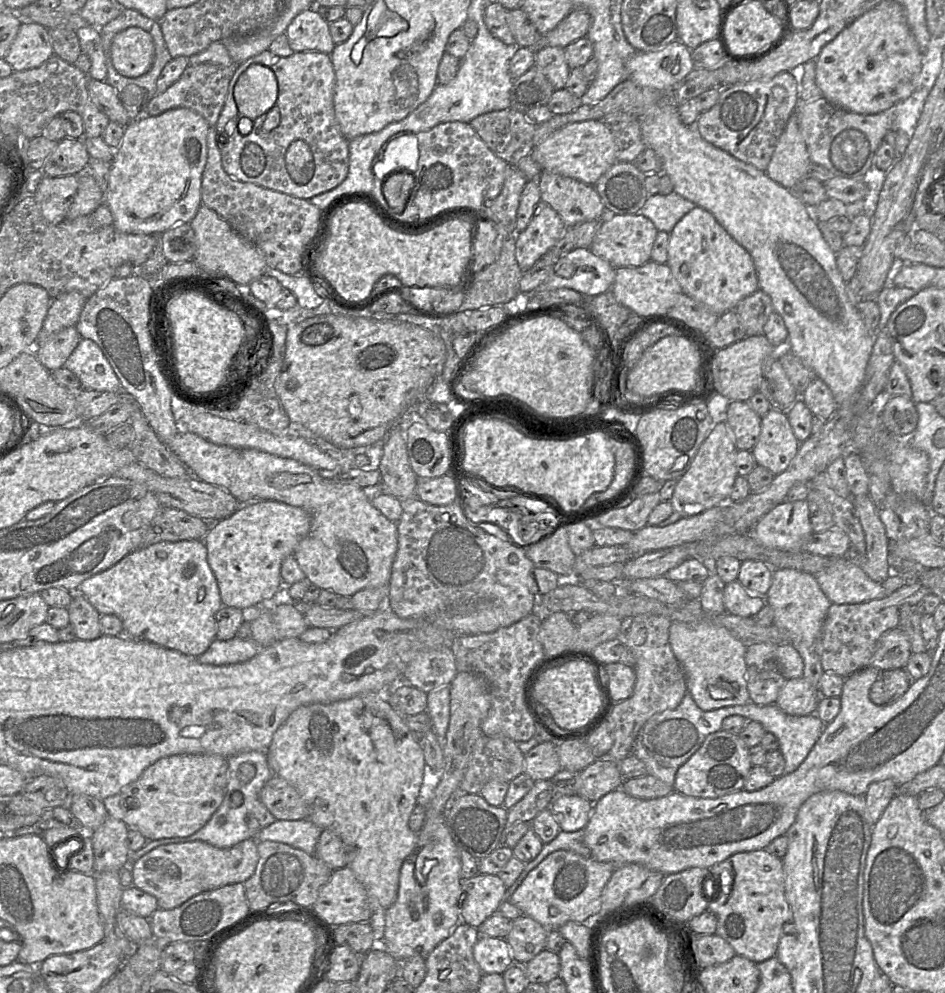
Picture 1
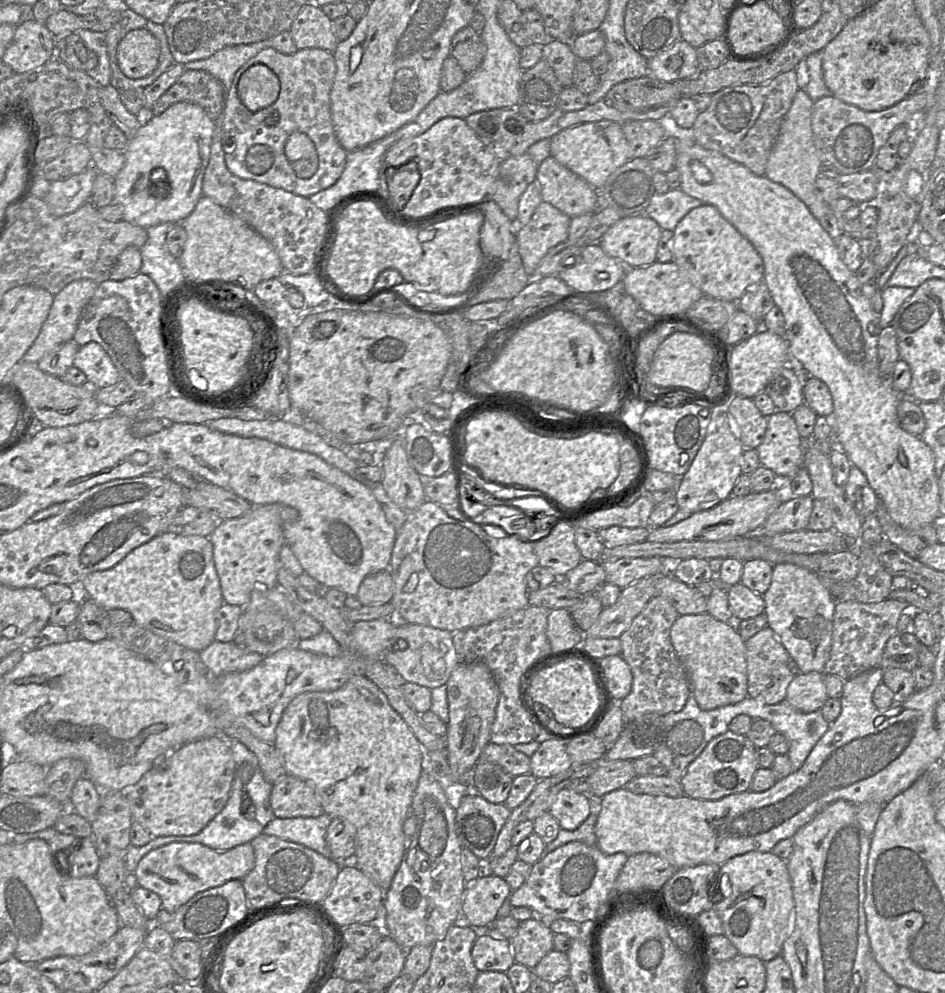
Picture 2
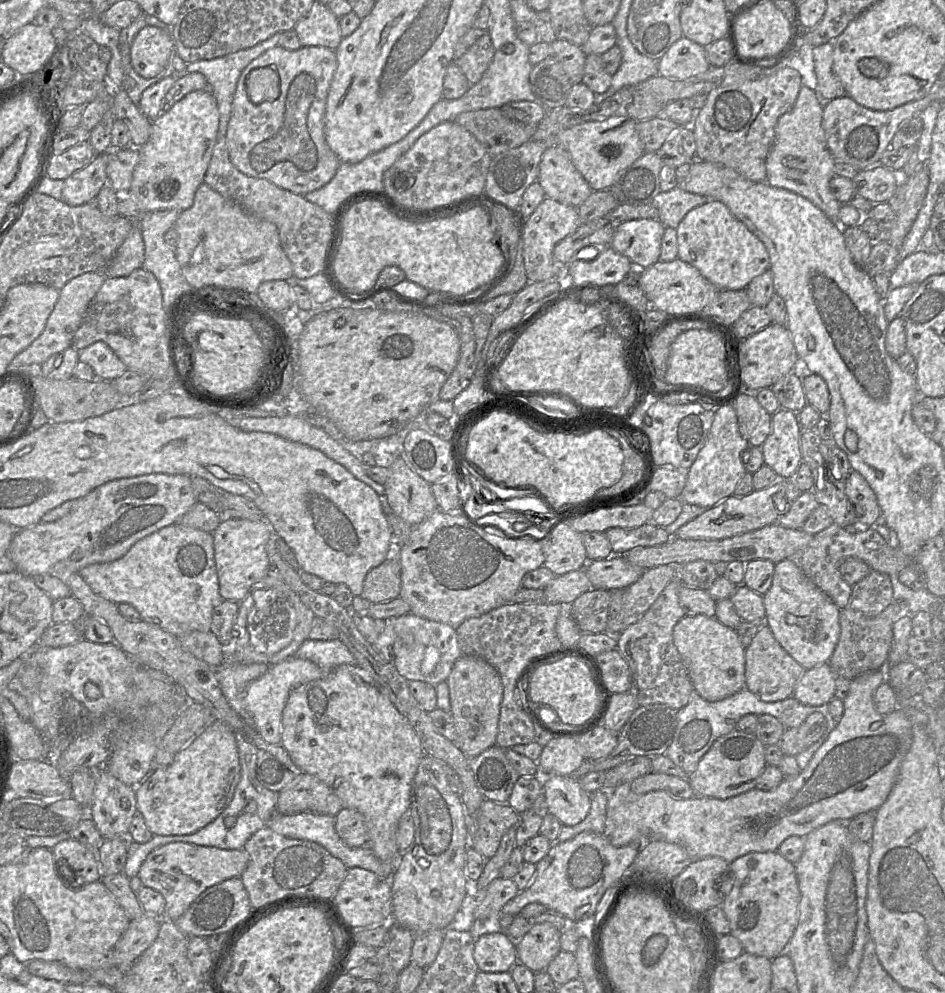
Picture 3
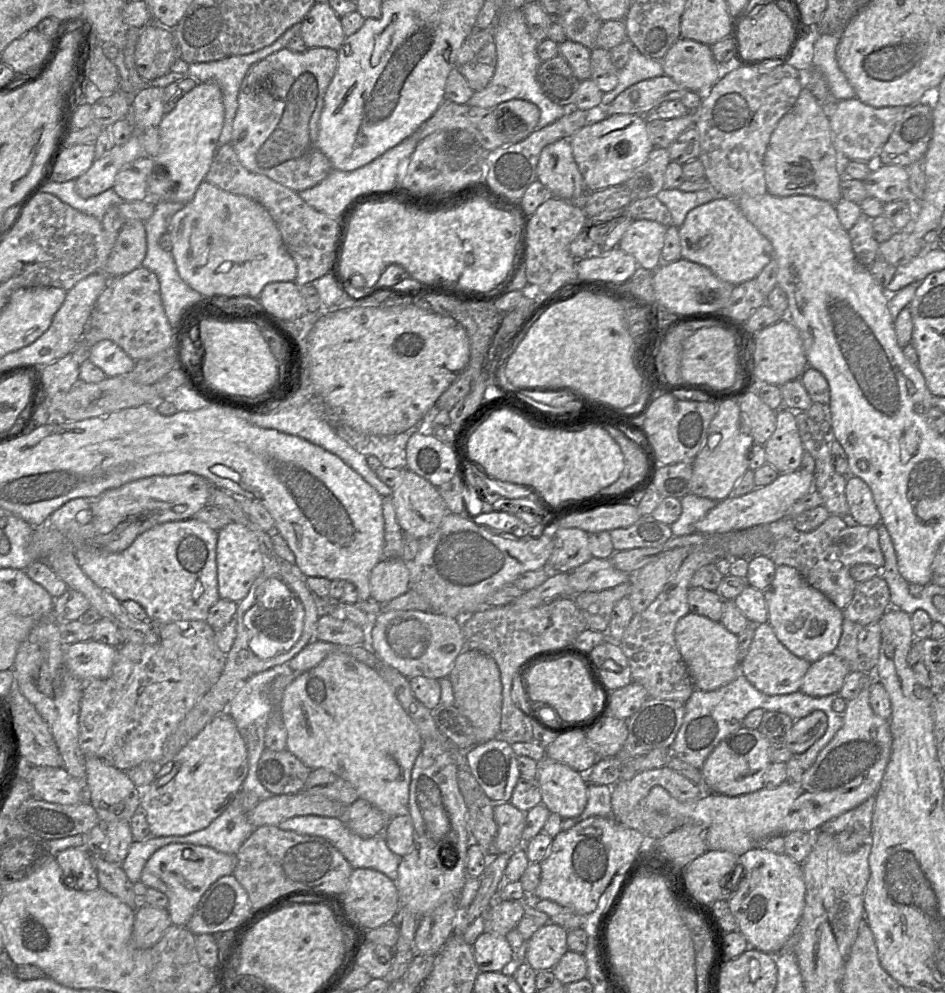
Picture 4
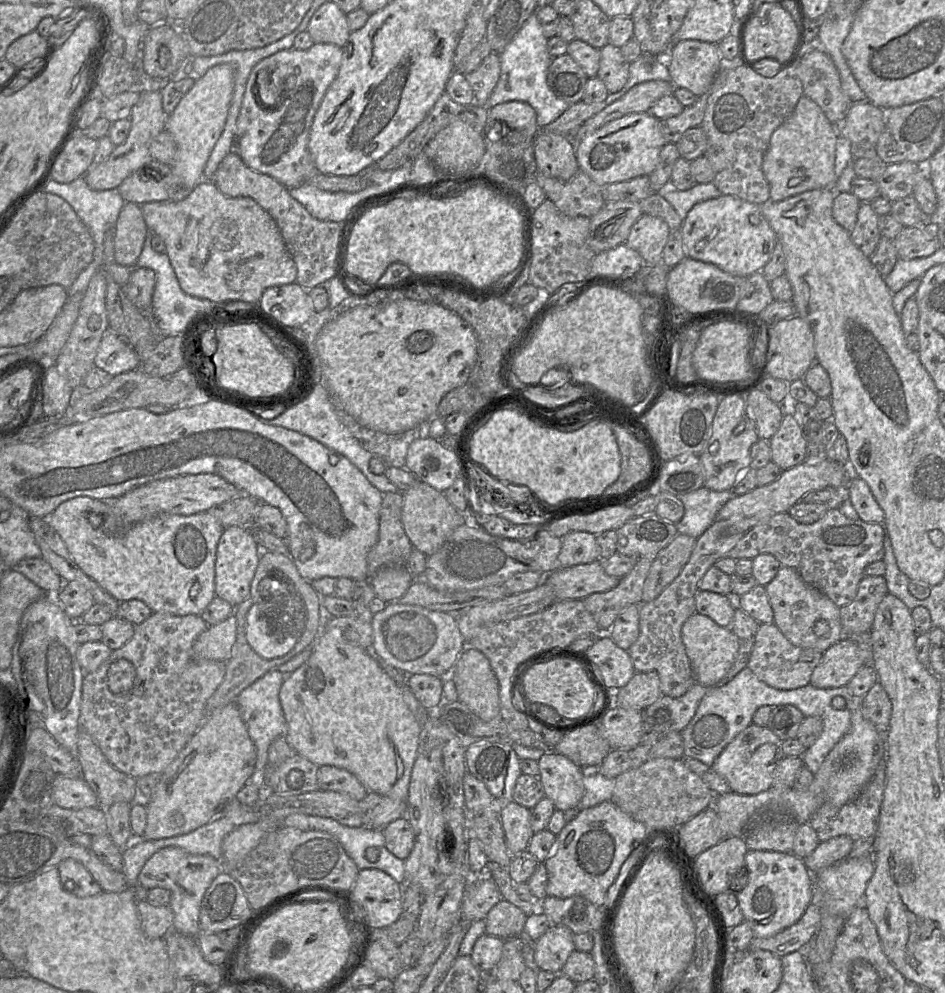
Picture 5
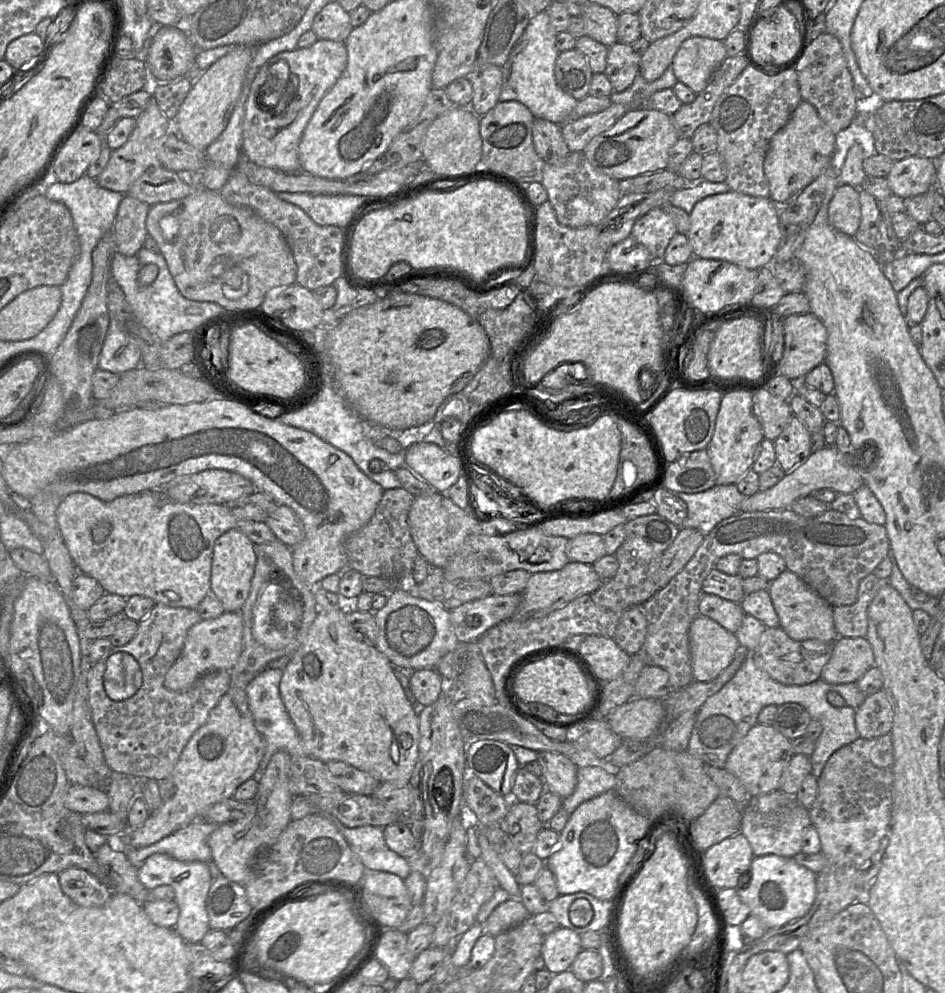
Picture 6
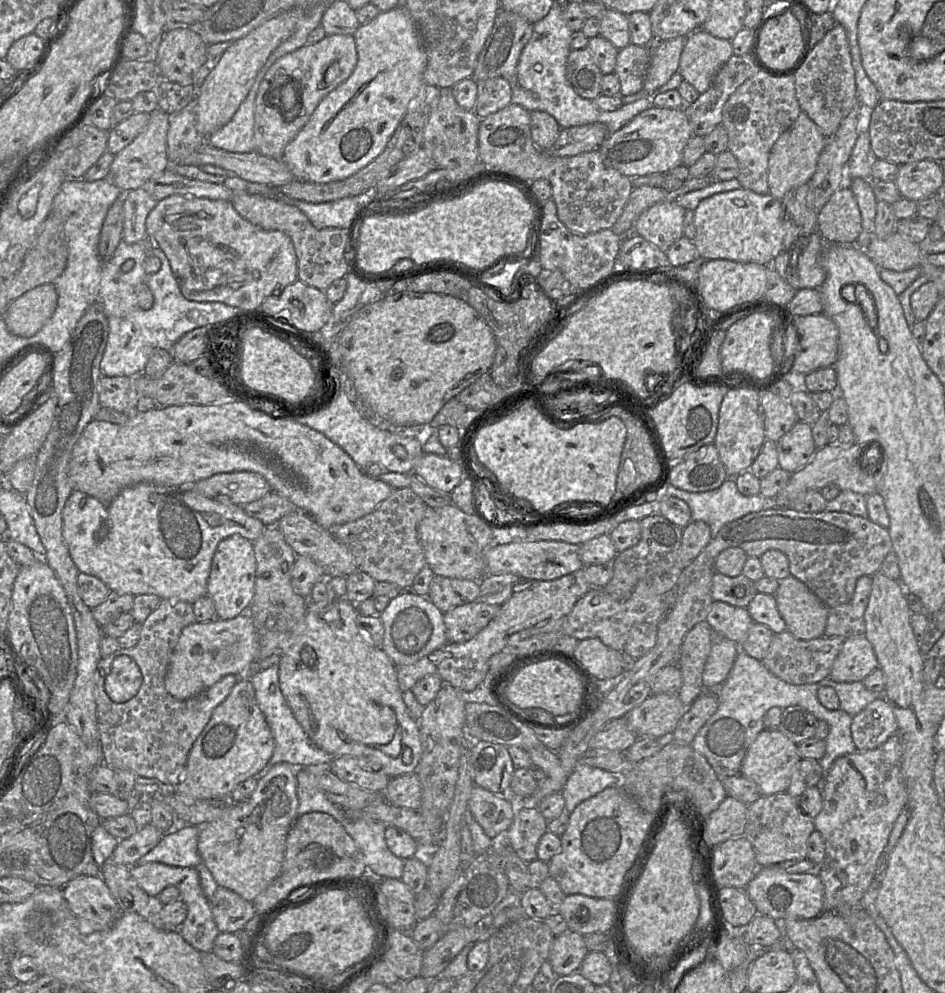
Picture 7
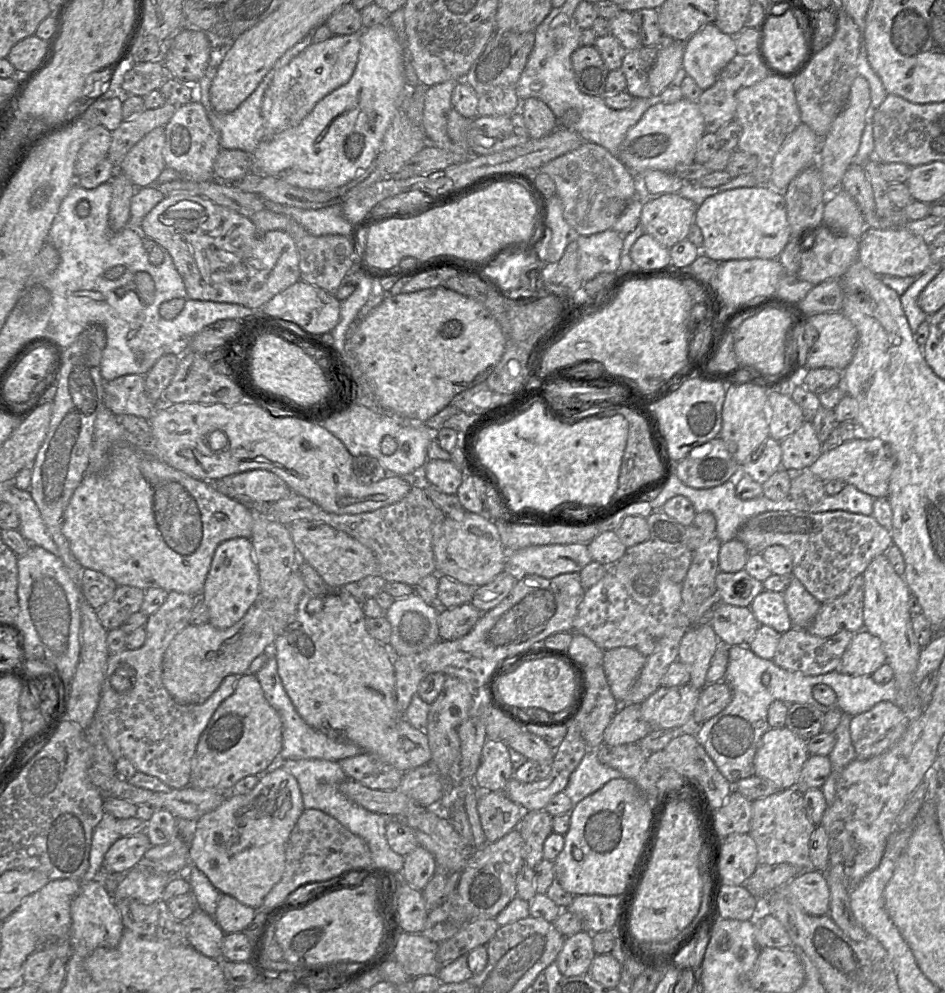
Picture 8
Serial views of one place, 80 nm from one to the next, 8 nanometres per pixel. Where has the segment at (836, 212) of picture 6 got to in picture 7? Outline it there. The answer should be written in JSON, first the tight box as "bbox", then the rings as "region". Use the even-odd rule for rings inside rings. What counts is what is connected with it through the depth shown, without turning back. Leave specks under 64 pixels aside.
{"bbox":[817,184,862,243],"region":[[[847,184],[836,190],[820,210],[817,231],[826,243],[856,243],[862,231],[862,217]]]}

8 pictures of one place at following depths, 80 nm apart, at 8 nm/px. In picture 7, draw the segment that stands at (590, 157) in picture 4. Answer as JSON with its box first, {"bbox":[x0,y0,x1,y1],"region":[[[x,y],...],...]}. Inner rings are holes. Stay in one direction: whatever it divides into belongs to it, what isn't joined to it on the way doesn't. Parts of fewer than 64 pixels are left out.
{"bbox":[599,105,692,178],"region":[[[652,105],[620,130],[608,134],[599,151],[606,166],[629,178],[636,178],[666,172],[683,164],[683,150],[692,135],[683,107],[672,109]]]}

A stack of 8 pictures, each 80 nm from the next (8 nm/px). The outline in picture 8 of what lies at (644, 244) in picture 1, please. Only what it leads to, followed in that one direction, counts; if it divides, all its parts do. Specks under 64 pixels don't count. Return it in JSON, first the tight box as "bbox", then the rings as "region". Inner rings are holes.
{"bbox":[640,192,698,248],"region":[[[678,192],[654,194],[643,201],[640,225],[667,248],[687,239],[698,206]]]}

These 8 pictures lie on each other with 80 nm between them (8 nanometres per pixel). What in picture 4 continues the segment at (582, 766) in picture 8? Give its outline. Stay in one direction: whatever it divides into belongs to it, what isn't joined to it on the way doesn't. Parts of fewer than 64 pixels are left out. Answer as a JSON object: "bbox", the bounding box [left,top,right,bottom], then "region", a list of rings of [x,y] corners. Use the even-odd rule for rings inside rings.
{"bbox":[561,784,612,831],"region":[[[588,784],[587,805],[583,813],[574,818],[562,819],[561,831],[567,831],[589,817],[612,817],[611,792],[611,786]]]}

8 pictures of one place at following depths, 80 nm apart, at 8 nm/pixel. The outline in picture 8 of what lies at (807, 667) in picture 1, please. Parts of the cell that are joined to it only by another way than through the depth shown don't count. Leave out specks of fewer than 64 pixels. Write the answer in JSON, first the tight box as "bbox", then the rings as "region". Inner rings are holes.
{"bbox":[783,577,821,630],"region":[[[795,577],[783,592],[783,597],[793,627],[806,630],[819,611],[821,603]]]}

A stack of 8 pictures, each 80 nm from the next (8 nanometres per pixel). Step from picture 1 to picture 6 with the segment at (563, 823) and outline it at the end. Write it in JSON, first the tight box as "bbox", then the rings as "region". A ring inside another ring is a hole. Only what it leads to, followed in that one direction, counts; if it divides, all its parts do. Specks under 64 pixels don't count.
{"bbox":[536,752,578,799],"region":[[[538,752],[536,760],[542,769],[545,790],[565,799],[573,794],[577,785],[578,767],[565,755]]]}

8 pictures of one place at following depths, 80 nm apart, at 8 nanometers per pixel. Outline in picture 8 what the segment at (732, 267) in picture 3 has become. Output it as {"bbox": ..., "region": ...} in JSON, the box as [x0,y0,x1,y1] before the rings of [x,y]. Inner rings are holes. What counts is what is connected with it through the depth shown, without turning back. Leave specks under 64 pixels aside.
{"bbox":[695,185,790,262],"region":[[[770,185],[740,187],[709,196],[698,206],[695,222],[704,238],[702,253],[718,262],[778,258],[790,240],[784,193]]]}

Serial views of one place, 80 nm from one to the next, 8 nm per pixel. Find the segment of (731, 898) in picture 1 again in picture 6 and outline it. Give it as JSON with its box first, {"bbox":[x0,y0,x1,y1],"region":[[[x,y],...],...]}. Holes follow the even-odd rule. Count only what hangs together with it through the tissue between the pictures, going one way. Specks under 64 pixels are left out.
{"bbox":[736,854,816,929],"region":[[[773,854],[754,857],[750,871],[743,875],[736,889],[743,903],[758,917],[768,929],[780,928],[804,917],[811,909],[816,898],[816,874],[797,864],[792,858]]]}

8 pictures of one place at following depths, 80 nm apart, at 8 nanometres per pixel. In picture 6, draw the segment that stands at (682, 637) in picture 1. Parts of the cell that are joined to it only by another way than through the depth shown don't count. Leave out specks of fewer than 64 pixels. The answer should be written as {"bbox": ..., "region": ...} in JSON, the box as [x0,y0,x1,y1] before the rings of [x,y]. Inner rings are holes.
{"bbox":[689,614,739,682],"region":[[[699,614],[689,628],[689,647],[694,681],[709,682],[730,665],[739,642],[735,634]]]}

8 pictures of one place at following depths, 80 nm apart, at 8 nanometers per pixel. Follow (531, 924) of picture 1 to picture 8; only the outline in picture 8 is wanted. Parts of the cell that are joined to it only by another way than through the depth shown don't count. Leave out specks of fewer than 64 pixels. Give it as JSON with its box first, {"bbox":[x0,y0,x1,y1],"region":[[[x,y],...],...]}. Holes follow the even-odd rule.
{"bbox":[555,931,596,977],"region":[[[580,931],[565,938],[563,947],[555,960],[564,977],[577,976],[588,972],[596,955],[593,949],[592,935],[589,932]]]}

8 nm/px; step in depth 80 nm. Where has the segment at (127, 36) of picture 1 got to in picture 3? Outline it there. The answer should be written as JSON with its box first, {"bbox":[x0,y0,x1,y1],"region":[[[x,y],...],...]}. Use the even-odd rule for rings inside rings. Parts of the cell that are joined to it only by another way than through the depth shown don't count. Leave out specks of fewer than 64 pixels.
{"bbox":[131,25,176,78],"region":[[[146,25],[135,36],[131,45],[131,63],[133,69],[143,78],[154,78],[170,66],[172,73],[172,58],[176,55],[172,31],[156,26]]]}

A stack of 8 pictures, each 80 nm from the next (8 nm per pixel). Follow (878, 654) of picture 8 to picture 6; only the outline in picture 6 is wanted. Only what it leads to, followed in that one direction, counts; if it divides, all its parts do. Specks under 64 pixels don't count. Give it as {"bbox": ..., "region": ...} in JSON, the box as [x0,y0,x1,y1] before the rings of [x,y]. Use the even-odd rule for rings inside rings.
{"bbox":[820,637,875,684],"region":[[[838,637],[833,643],[832,654],[821,671],[820,679],[828,684],[856,683],[875,665],[872,647],[865,637]]]}

